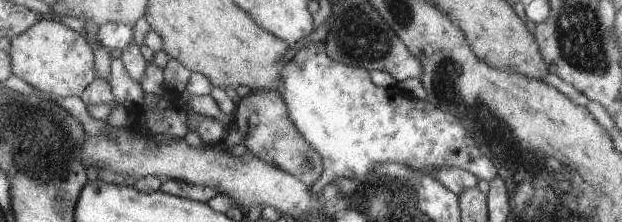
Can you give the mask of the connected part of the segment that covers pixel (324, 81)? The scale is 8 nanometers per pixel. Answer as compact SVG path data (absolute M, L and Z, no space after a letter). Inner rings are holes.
M324 42L314 43L307 47L302 47L296 56L288 61L284 68L281 70L281 77L277 90L280 91L285 98L286 104L288 105L289 113L291 114L292 120L296 123L298 130L305 136L307 141L311 143L313 147L322 155L324 170L319 181L316 181L314 186L310 186L310 198L317 198L317 194L323 190L323 188L332 181L339 179L340 177L346 178L362 178L377 165L382 163L400 163L408 165L409 167L430 173L433 176L433 172L436 169L442 167L456 167L467 170L468 172L474 173L479 179L486 180L488 183L493 181L498 175L498 169L496 164L488 158L487 150L481 149L478 141L464 128L463 122L454 114L438 107L435 107L428 100L424 100L415 97L412 93L402 90L394 84L390 87L379 88L372 82L372 74L369 70L362 67L346 66L345 64L338 64L334 62L327 51L327 46Z

